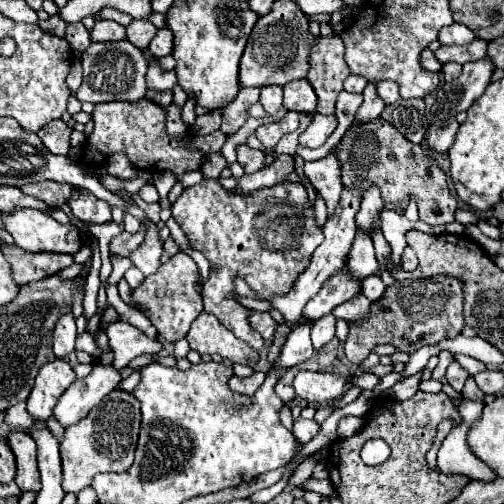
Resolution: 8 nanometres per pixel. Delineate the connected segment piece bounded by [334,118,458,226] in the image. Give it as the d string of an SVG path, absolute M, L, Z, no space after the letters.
M378 118L370 124L360 124L360 126L352 128L350 132L344 134L338 148L334 148L334 150L338 152L338 156L342 156L342 182L344 182L344 186L346 184L362 184L362 192L364 192L370 184L376 184L382 190L382 200L386 204L392 204L392 206L404 204L414 194L416 200L418 200L418 206L420 206L422 222L426 222L430 226L440 226L440 224L454 222L454 214L458 210L458 200L448 188L448 176L444 174L444 170L438 166L436 158L424 146L412 144L410 140L406 140L386 120Z

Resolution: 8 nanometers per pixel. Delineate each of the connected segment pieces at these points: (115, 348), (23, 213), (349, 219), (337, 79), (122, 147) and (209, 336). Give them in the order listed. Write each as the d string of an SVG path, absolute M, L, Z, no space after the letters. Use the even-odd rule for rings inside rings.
M128 322L108 324L106 334L110 338L110 350L114 352L114 366L118 370L126 368L130 360L142 354L158 354L162 350L162 342L148 338L142 330L134 328Z
M16 208L2 212L6 232L14 238L16 246L26 252L60 252L74 254L80 250L80 232L72 226L56 222L52 216L34 208Z
M344 188L342 190L342 196L340 196L340 202L334 210L332 216L328 216L322 232L324 232L324 242L318 246L318 250L314 252L312 260L310 260L310 266L306 268L306 272L296 280L294 288L286 294L286 296L274 296L274 300L270 300L274 304L274 308L278 308L286 320L298 320L302 318L302 308L306 306L306 302L322 288L322 284L334 274L338 272L338 268L342 268L342 262L344 262L344 256L346 252L350 252L352 248L352 242L354 242L354 234L356 234L356 214L358 214L358 208L360 208L360 192L356 188Z
M336 34L318 36L310 48L310 70L306 80L312 84L320 114L334 114L336 98L342 92L342 82L350 76L344 62L344 44Z
M142 98L138 102L108 102L98 104L92 112L94 130L88 138L84 156L88 166L100 166L106 156L114 152L124 152L134 168L158 172L158 170L170 170L176 176L182 176L190 170L200 170L204 154L188 148L184 142L170 138L166 132L166 108L150 102L148 98Z
M202 312L198 320L194 320L192 328L186 334L186 340L190 342L190 348L198 354L220 354L222 358L232 360L234 364L246 364L256 366L258 364L258 350L250 348L234 336L228 328L224 328L216 316L210 316L208 312Z

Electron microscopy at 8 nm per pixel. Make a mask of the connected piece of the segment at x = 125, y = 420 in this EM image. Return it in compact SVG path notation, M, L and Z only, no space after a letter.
M112 390L98 406L90 410L78 424L66 428L60 442L62 456L62 490L80 492L90 486L90 480L98 472L126 472L134 462L134 450L140 430L140 408L132 394L122 390Z

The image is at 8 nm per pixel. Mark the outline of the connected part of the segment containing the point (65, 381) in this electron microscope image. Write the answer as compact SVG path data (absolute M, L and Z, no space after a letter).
M52 360L44 364L36 376L36 384L28 398L28 412L38 420L48 420L58 398L76 380L72 366L66 360Z

